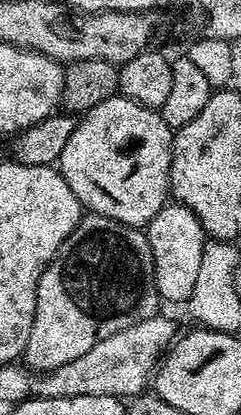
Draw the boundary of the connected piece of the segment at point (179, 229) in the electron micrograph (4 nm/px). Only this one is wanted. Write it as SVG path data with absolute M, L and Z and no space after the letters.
M169 202L146 226L156 288L160 292L161 301L172 304L186 302L194 290L194 281L198 279L198 266L202 262L202 250L206 243L206 233L200 220L189 208L179 202Z

